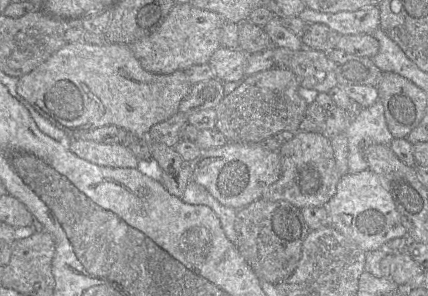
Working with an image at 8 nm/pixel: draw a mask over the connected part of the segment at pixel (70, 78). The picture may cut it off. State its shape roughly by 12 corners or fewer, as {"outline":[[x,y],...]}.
{"outline":[[67,42],[17,92],[71,139],[147,137],[179,112],[183,70],[128,44]]}

